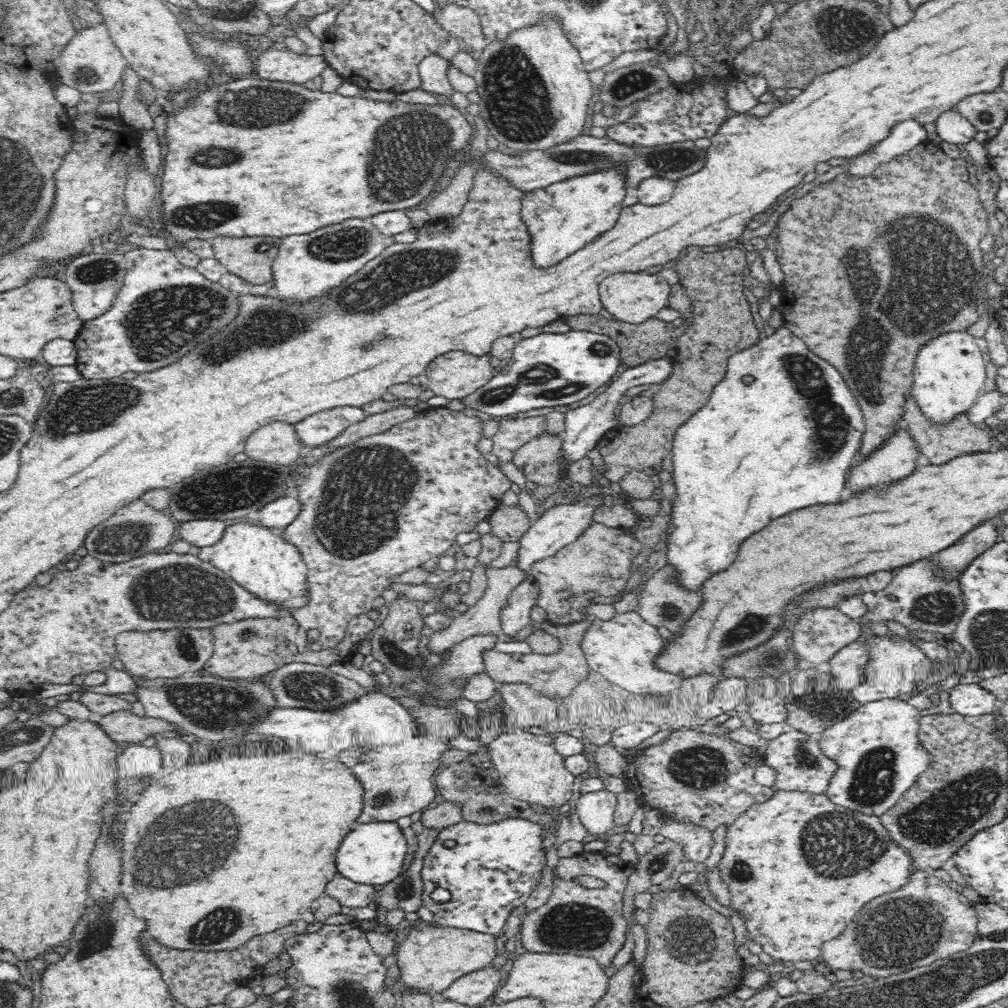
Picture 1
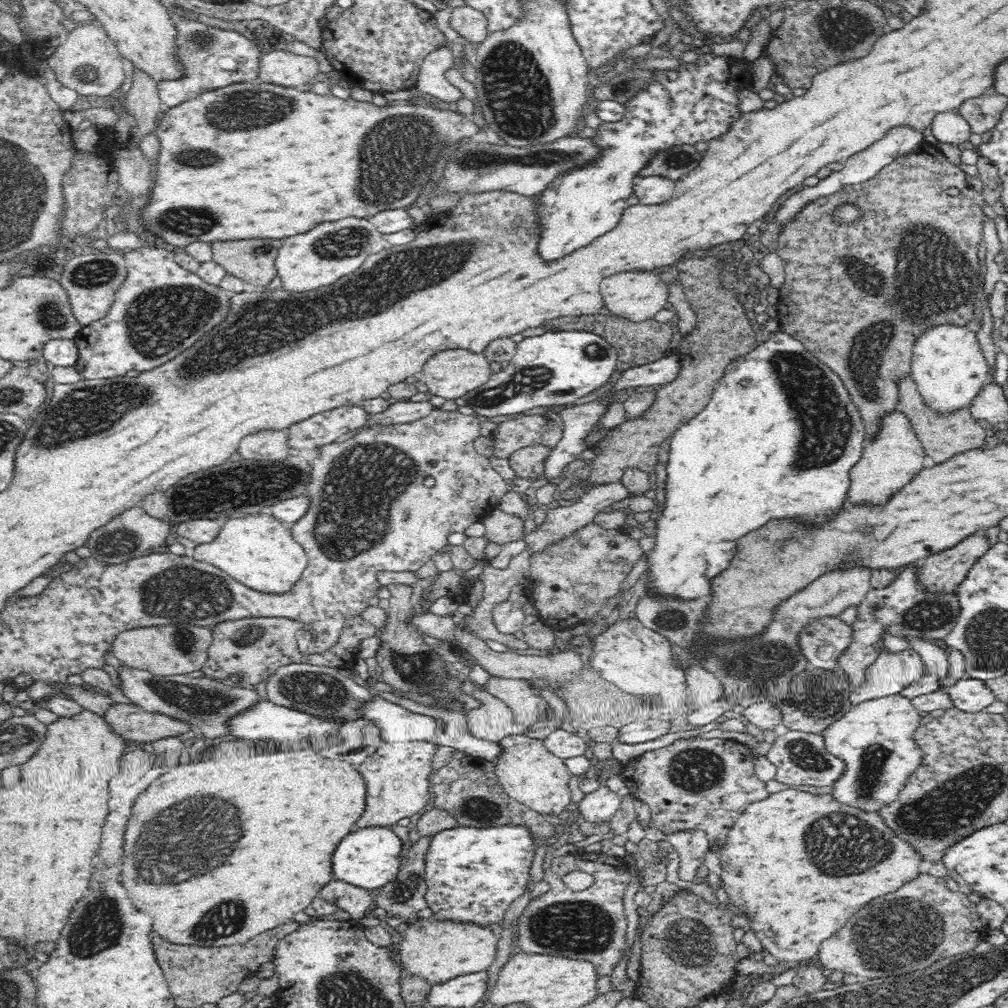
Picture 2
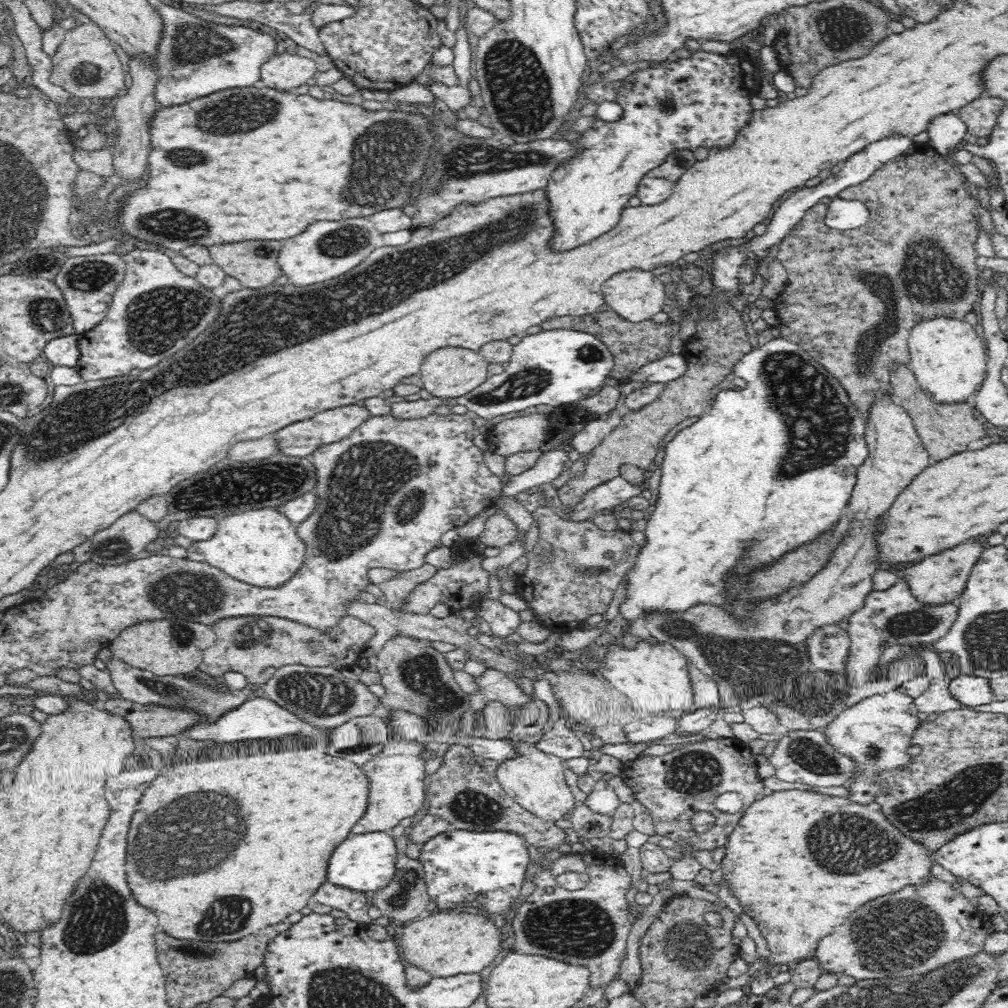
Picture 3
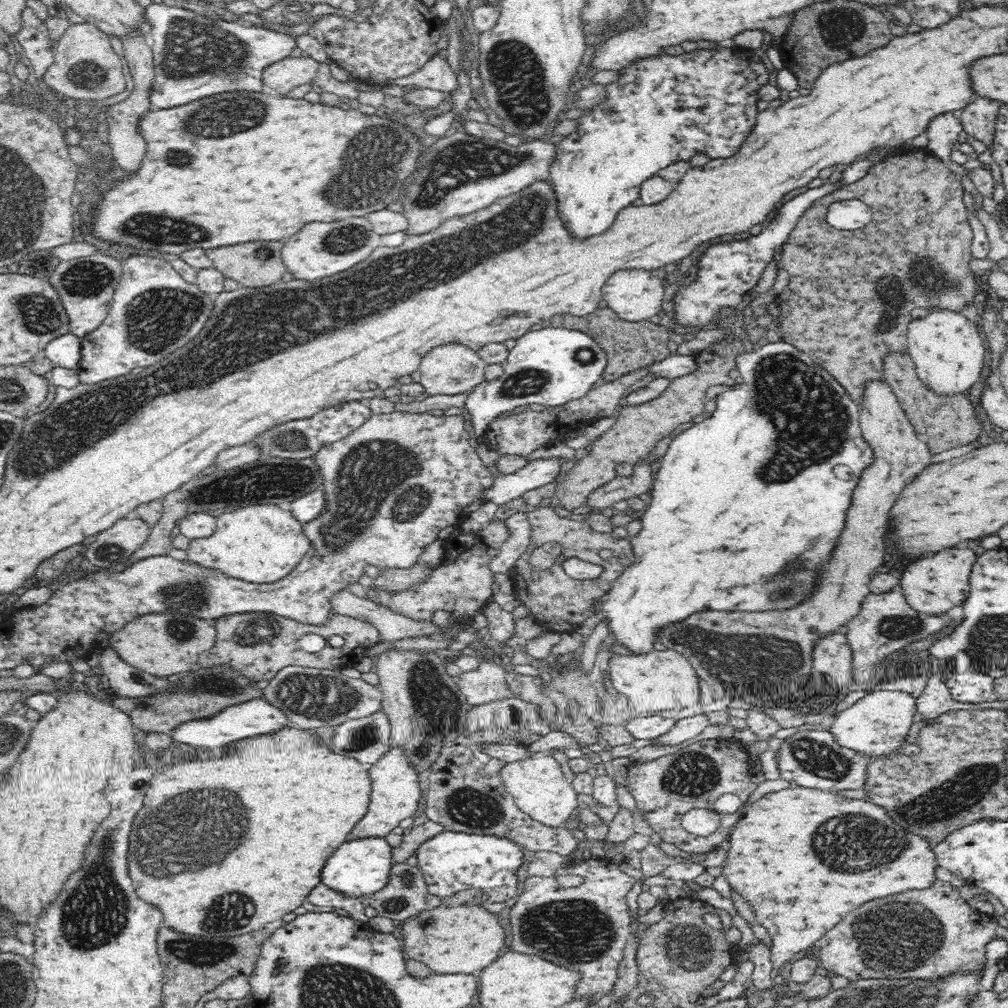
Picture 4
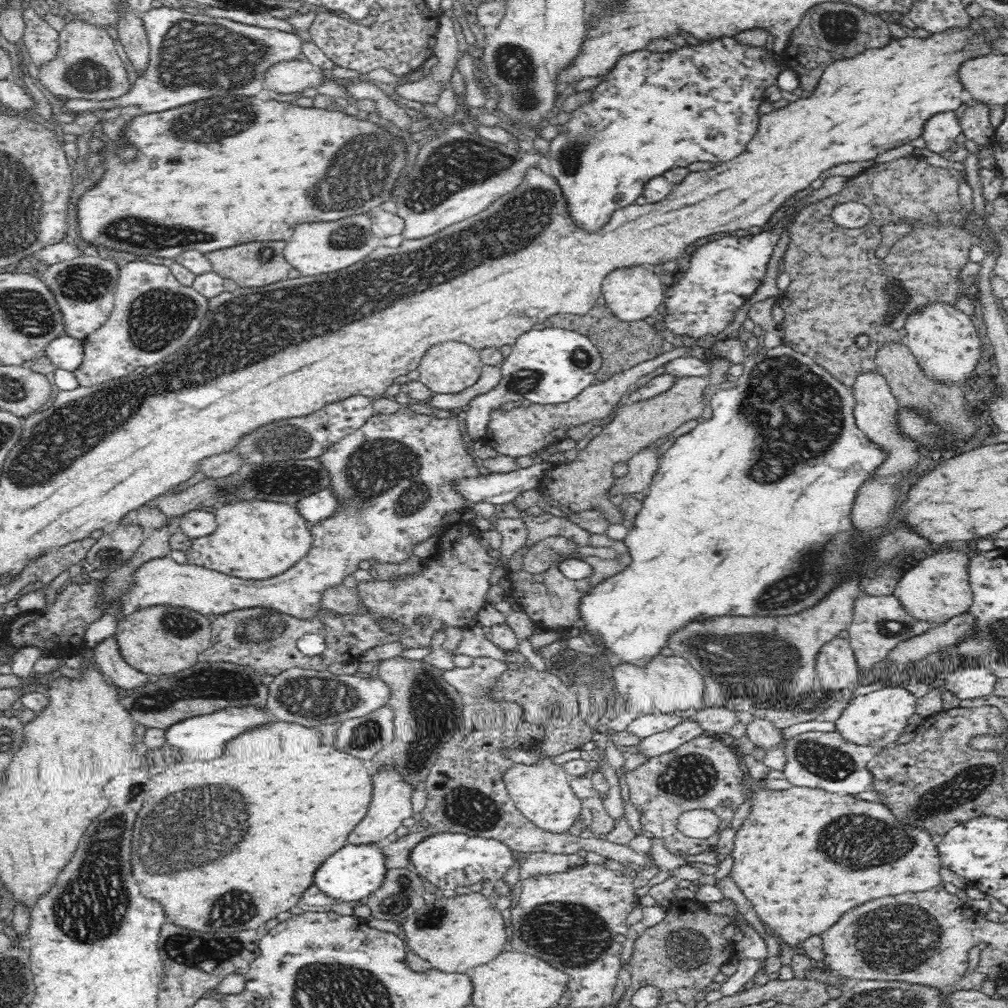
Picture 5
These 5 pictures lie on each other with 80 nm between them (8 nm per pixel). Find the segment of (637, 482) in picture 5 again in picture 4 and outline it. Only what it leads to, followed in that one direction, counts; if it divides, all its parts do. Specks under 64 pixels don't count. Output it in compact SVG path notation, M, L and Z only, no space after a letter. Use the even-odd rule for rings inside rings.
M651 460L634 464L631 476L610 480L587 494L587 499L581 510L575 515L581 515L594 509L604 511L612 508L617 500L633 500L640 494L649 493L653 485Z

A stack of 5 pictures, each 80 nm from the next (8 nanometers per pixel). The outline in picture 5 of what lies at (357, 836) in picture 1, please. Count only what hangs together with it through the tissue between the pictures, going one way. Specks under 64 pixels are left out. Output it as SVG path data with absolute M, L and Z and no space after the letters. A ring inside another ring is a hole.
M377 842L371 843L346 843L334 856L324 862L314 878L314 885L326 891L328 895L340 902L361 903L372 892L378 890L386 878L386 853Z

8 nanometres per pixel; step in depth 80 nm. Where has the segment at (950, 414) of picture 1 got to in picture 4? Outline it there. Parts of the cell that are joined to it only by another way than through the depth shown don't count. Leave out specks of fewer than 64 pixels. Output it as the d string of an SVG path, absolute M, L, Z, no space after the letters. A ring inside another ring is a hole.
M934 310L922 313L907 330L908 355L914 363L917 377L938 397L957 397L981 384L982 366L988 347L980 337L975 321L958 312Z

